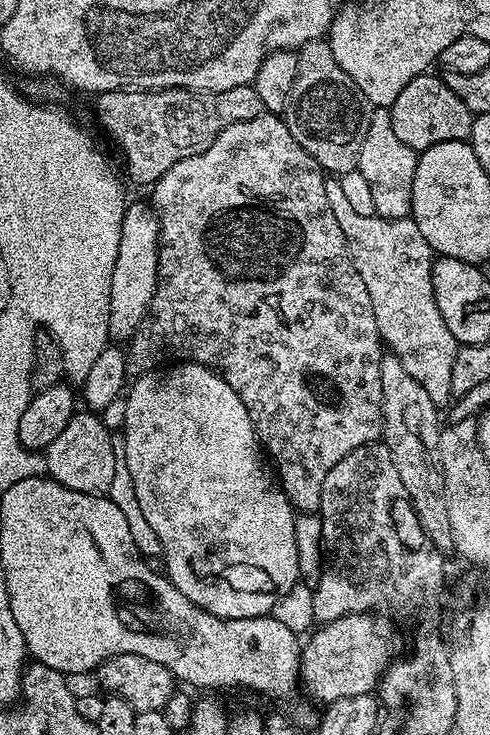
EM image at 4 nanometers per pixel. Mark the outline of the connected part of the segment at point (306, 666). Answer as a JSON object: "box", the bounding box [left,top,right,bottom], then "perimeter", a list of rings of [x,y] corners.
{"box":[300,612,394,706],"perimeter":[[[363,612],[343,616],[317,627],[302,644],[300,678],[303,691],[321,700],[324,706],[342,698],[375,693],[380,677],[394,660],[392,624],[388,620],[391,619],[384,614]]]}

